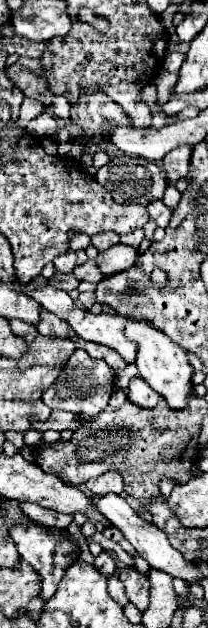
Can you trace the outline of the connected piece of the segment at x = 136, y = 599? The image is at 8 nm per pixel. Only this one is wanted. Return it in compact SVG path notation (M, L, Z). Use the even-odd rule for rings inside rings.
M126 567L126 569L120 571L120 579L122 579L124 587L126 587L128 599L140 611L144 611L148 607L148 587L150 587L148 577L144 573L140 573L138 569L134 569L134 567Z

